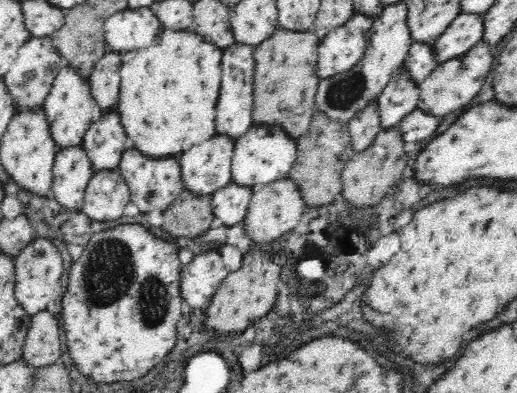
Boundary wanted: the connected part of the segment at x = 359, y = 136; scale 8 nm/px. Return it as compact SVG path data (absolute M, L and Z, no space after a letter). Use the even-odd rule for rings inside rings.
M377 104L364 109L355 120L347 123L349 142L353 153L363 152L375 142L376 136L384 129L381 126Z

